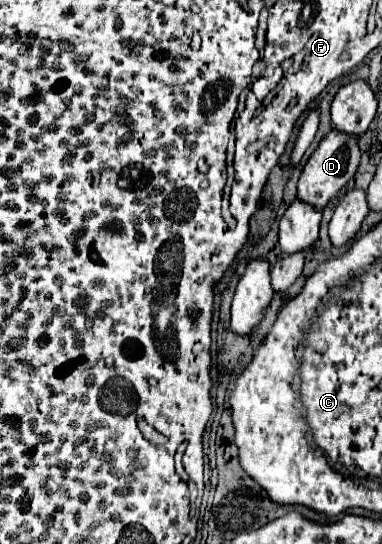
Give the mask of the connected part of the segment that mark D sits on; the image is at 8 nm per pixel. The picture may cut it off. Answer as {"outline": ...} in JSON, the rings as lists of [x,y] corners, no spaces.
{"outline":[[[329,131],[301,173],[297,197],[301,197],[303,203],[311,203],[313,207],[319,207],[319,211],[323,211],[325,205],[333,199],[333,195],[337,195],[347,185],[347,181],[355,177],[357,165],[359,165],[357,139],[337,131]]]}

